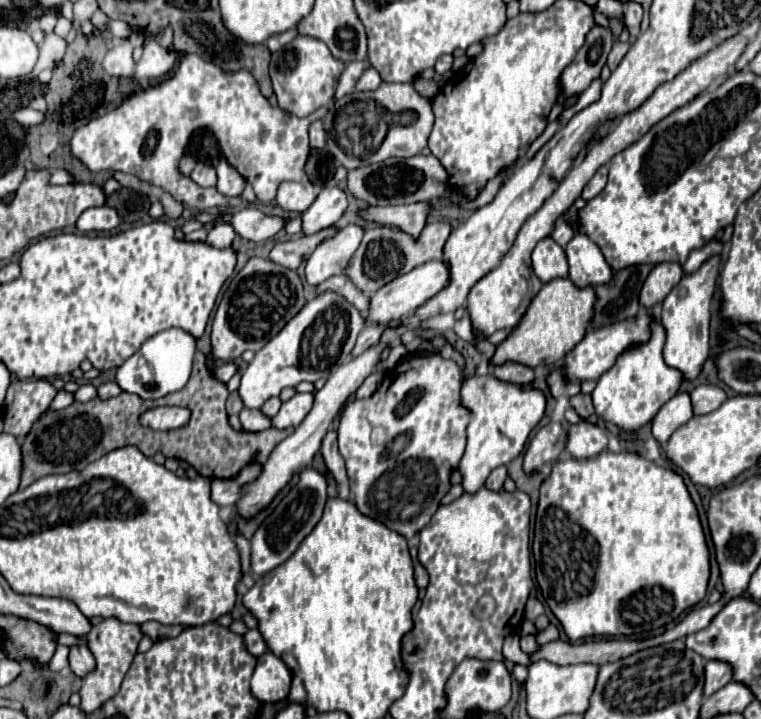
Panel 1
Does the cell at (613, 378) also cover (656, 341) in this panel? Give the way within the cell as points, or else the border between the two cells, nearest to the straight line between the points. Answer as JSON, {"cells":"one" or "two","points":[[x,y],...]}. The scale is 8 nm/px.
{"cells":"one","points":[[616,385],[630,362],[638,368],[647,370]]}

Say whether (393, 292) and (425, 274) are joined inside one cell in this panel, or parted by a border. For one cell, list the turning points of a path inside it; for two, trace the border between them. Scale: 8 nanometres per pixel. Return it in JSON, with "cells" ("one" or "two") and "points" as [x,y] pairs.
{"cells":"one","points":[[409,289]]}

